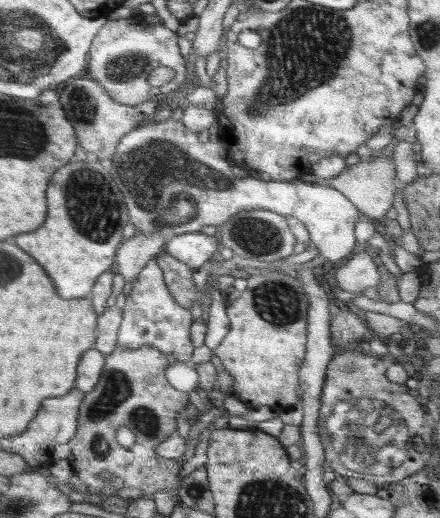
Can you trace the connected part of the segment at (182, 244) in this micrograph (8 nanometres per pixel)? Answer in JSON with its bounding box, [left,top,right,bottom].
[163,232,219,272]

